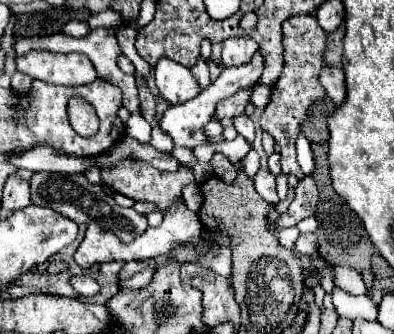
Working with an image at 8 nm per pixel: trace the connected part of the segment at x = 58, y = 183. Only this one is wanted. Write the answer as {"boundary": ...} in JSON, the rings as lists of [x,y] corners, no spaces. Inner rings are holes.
{"boundary":[[[34,173],[30,179],[30,191],[32,191],[32,203],[52,207],[54,211],[70,217],[76,223],[98,223],[106,231],[114,231],[122,241],[132,241],[140,237],[148,223],[146,217],[136,213],[134,209],[126,209],[116,205],[112,195],[104,193],[100,185],[92,185],[84,175],[66,175],[66,173]]]}

